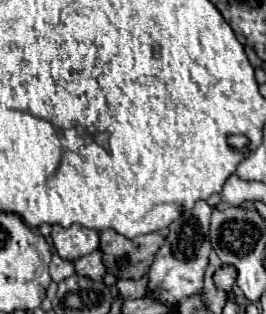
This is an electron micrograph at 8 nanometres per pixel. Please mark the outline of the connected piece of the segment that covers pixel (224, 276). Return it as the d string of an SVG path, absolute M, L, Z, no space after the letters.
M221 264L215 274L213 274L213 282L219 290L223 290L225 294L231 294L233 292L233 284L235 284L235 268L231 264Z

